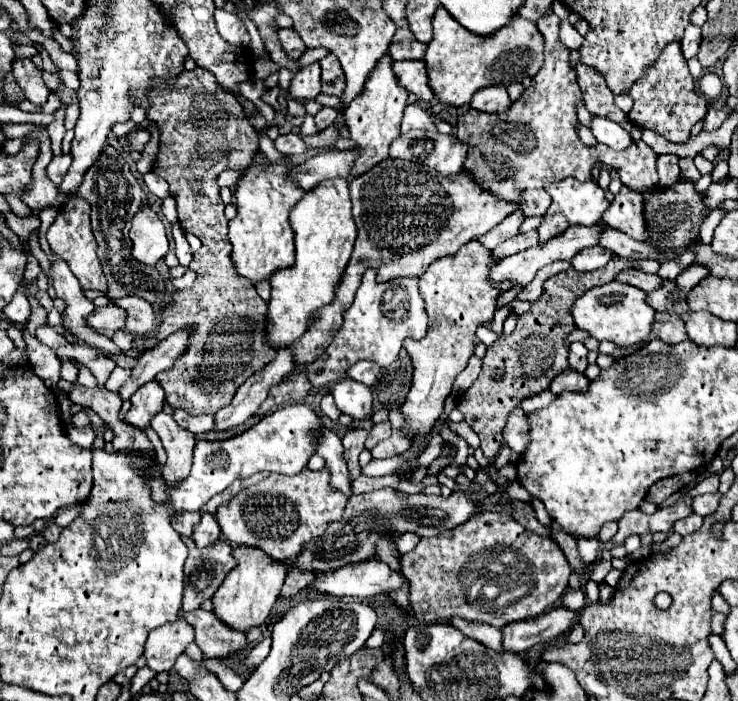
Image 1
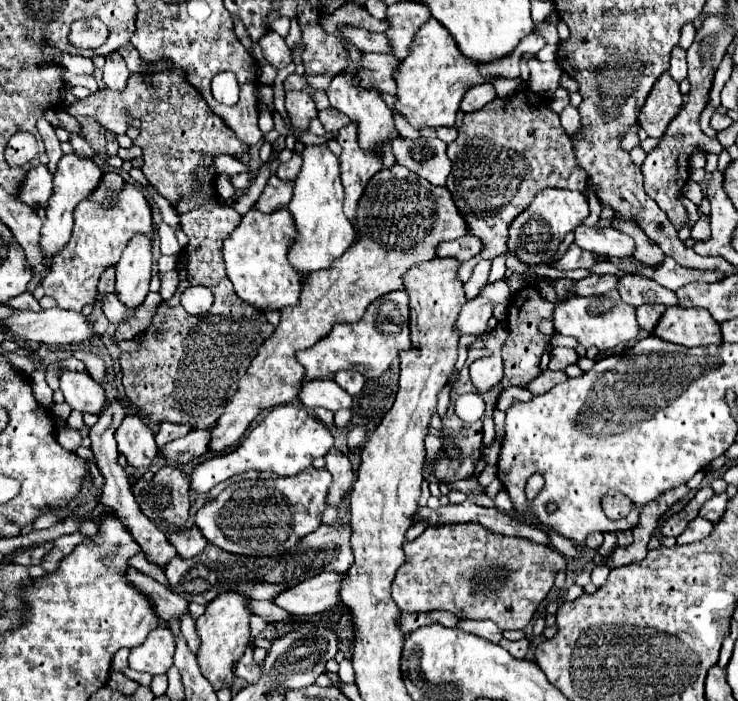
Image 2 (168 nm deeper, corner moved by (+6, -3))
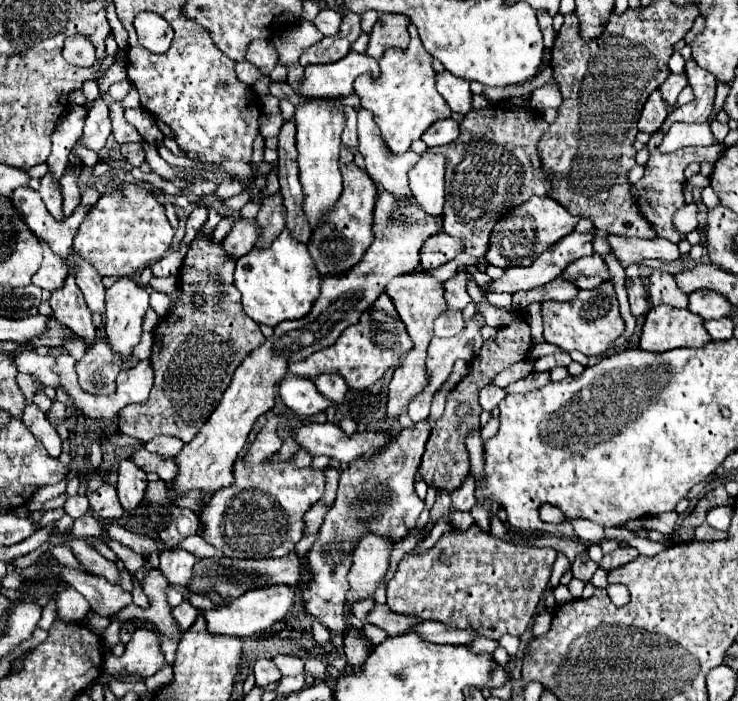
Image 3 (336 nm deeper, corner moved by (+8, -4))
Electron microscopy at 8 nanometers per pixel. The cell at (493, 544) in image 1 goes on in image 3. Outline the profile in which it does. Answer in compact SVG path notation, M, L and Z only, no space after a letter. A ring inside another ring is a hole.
M470 526L466 532L446 532L432 550L416 556L406 554L398 564L396 576L388 582L388 608L396 614L414 616L420 620L438 620L450 628L472 628L478 636L500 640L506 632L522 636L528 628L534 610L544 594L552 564L556 560L554 548L536 548L528 544L502 542L478 526Z

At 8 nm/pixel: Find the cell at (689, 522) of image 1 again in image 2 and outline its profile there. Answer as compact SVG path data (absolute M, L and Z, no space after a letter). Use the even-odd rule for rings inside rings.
M696 517L688 523L688 527L676 537L676 543L678 545L686 545L686 543L694 543L694 541L700 541L704 539L712 529L712 523L706 521L704 517Z

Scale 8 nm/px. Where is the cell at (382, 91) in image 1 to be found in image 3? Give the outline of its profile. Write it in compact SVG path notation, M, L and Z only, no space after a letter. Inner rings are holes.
M354 162L340 166L340 172L344 180L344 190L338 202L332 206L332 210L324 214L322 224L318 224L316 230L312 230L310 242L306 244L320 276L340 276L350 272L362 260L374 238L372 222L378 190L376 182L372 182L372 178L368 178L368 174L360 170Z

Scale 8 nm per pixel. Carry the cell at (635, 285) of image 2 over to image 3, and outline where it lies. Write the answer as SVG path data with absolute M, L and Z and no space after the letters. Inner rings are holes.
M592 254L588 258L580 258L580 260L572 262L562 272L562 278L570 280L570 282L574 282L578 276L600 276L600 278L608 280L608 268L598 254Z

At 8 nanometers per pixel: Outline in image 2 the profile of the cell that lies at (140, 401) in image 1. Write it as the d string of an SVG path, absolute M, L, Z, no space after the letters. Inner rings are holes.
M140 413L126 415L122 425L116 429L118 451L126 455L128 465L136 469L148 469L158 455L158 445L154 441L154 431L148 417Z

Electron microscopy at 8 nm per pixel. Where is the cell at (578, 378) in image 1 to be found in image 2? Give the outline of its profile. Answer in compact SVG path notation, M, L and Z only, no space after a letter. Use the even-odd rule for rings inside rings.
M546 369L540 377L536 377L526 389L530 389L534 395L542 395L542 393L546 393L546 391L550 391L554 385L558 385L558 383L564 383L568 379L568 375L566 373L562 373L562 371L550 371L550 369Z

